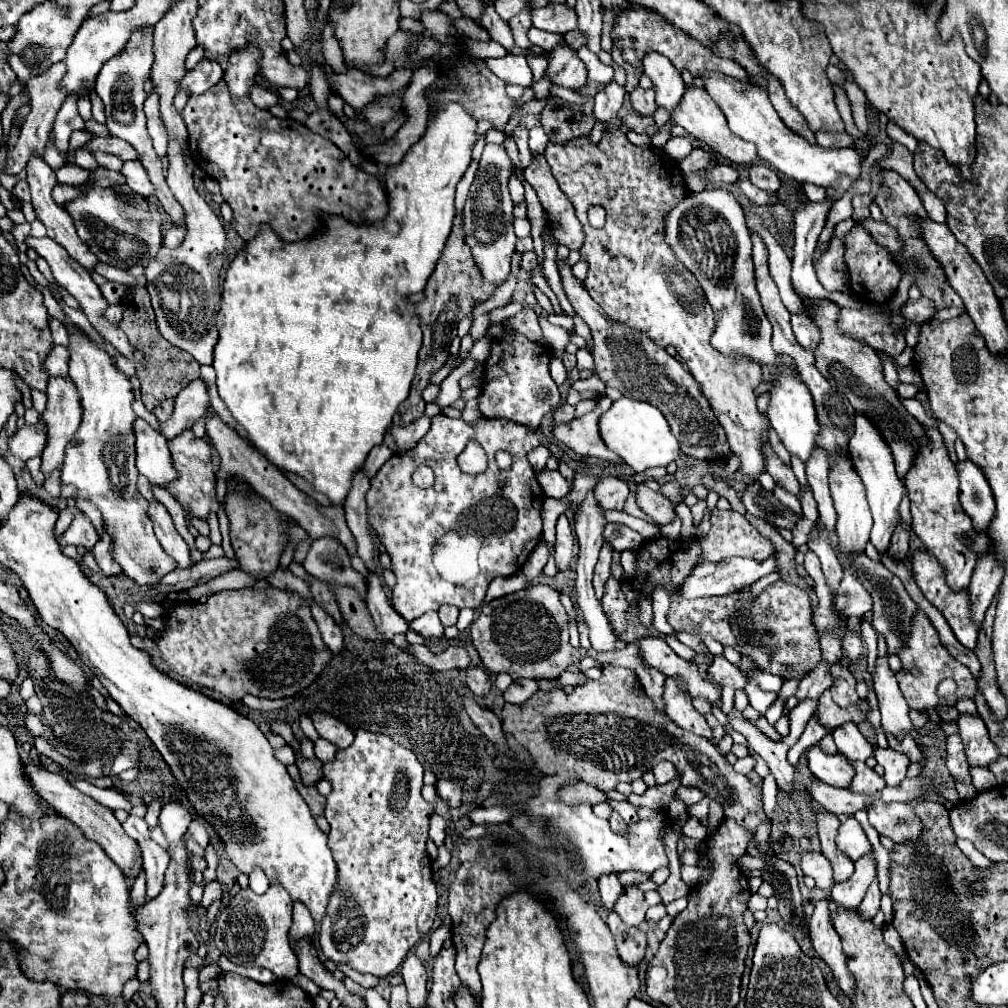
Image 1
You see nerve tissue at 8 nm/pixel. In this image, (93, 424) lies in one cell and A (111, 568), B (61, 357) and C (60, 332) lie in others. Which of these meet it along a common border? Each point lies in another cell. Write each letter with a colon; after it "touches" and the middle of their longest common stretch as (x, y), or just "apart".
A: touches (110, 548)
B: touches (69, 361)
C: touches (67, 334)

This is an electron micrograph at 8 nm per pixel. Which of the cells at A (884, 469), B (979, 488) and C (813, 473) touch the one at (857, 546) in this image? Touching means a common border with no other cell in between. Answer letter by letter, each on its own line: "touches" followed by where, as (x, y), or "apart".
A: touches (866, 494)
B: apart
C: touches (831, 498)

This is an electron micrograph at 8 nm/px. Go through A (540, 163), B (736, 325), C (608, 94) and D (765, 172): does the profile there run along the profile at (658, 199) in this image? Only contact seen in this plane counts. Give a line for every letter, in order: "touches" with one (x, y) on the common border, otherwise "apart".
A: touches (567, 198)
B: touches (703, 291)
C: touches (613, 129)
D: apart

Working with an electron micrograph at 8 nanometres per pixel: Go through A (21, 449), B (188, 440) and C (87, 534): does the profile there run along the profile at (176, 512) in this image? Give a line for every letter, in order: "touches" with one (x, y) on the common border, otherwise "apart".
A: apart
B: touches (177, 502)
C: apart

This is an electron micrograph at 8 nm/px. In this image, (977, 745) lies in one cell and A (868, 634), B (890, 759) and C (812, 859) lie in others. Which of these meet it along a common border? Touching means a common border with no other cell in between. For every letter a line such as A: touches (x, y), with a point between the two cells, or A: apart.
A: apart
B: apart
C: apart

